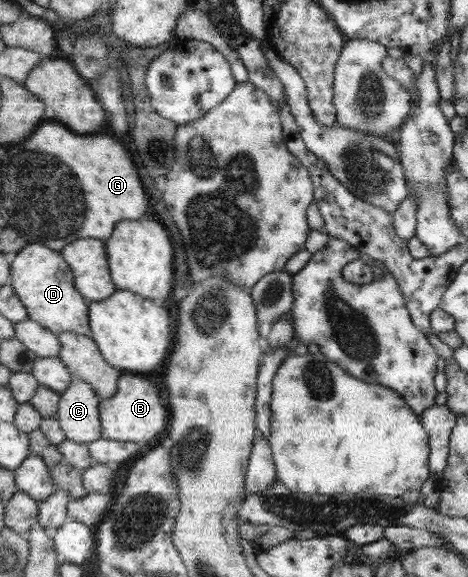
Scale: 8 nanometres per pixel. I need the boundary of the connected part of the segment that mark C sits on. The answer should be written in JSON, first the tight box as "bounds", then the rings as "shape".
{"bounds":[57,377,102,443],"shape":[[[72,377],[68,388],[61,392],[57,419],[67,439],[91,443],[102,436],[99,419],[101,397],[82,379]]]}

